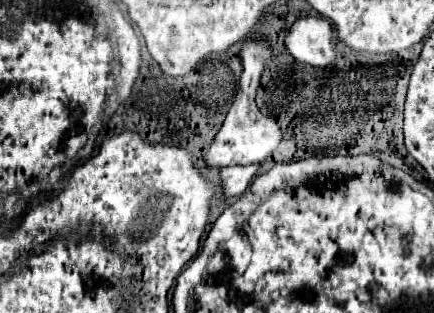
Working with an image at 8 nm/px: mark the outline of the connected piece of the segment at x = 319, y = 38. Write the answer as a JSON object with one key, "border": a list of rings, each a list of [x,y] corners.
{"border":[[[299,18],[285,36],[287,52],[311,66],[329,66],[335,60],[333,30],[325,18]]]}

